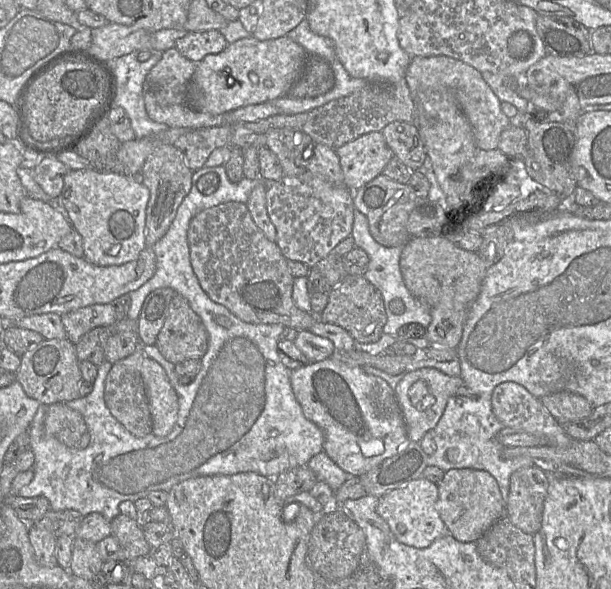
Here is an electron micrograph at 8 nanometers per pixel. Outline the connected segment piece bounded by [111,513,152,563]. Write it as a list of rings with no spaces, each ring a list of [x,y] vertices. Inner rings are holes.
[[[120,513],[111,521],[111,531],[126,554],[126,562],[151,555],[152,548],[144,537],[141,521]]]

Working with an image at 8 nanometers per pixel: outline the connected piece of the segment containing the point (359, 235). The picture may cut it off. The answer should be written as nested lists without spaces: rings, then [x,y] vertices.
[[[357,209],[354,210],[351,236],[355,246],[364,250],[369,256],[369,264],[363,276],[377,288],[384,301],[387,322],[383,327],[383,333],[396,336],[400,328],[409,323],[419,323],[427,328],[432,321],[431,313],[426,305],[412,295],[402,276],[400,257],[403,246],[385,247],[376,242],[370,234],[366,216]]]

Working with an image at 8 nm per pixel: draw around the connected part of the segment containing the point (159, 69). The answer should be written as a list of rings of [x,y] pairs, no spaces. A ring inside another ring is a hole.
[[[175,47],[169,48],[162,53],[161,59],[151,68],[151,70],[147,74],[147,76],[144,80],[144,83],[143,83],[143,97],[144,97],[145,109],[146,109],[146,112],[148,114],[149,118],[155,122],[166,124],[170,128],[180,127],[180,128],[187,128],[187,129],[196,129],[196,128],[222,126],[222,125],[228,125],[228,124],[237,124],[237,123],[228,123],[228,115],[224,115],[224,114],[212,115],[212,114],[209,114],[206,112],[201,112],[199,110],[196,110],[195,108],[193,108],[192,106],[189,105],[189,103],[188,103],[188,87],[189,87],[190,81],[192,79],[192,76],[196,70],[196,67],[197,67],[197,63],[184,57]]]

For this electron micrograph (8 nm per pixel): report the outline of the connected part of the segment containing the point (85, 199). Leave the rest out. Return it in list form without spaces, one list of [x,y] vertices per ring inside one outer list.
[[[93,168],[69,170],[57,201],[67,212],[67,219],[83,240],[84,258],[98,266],[121,265],[136,259],[146,247],[145,222],[149,189],[137,176],[100,172]]]

